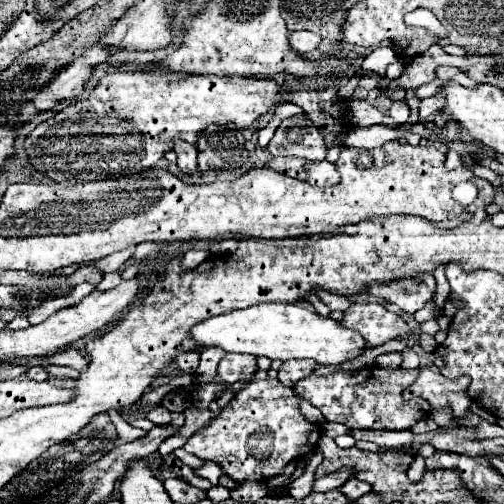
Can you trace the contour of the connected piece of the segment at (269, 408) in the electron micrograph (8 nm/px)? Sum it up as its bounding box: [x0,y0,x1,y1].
[185,379,321,483]

